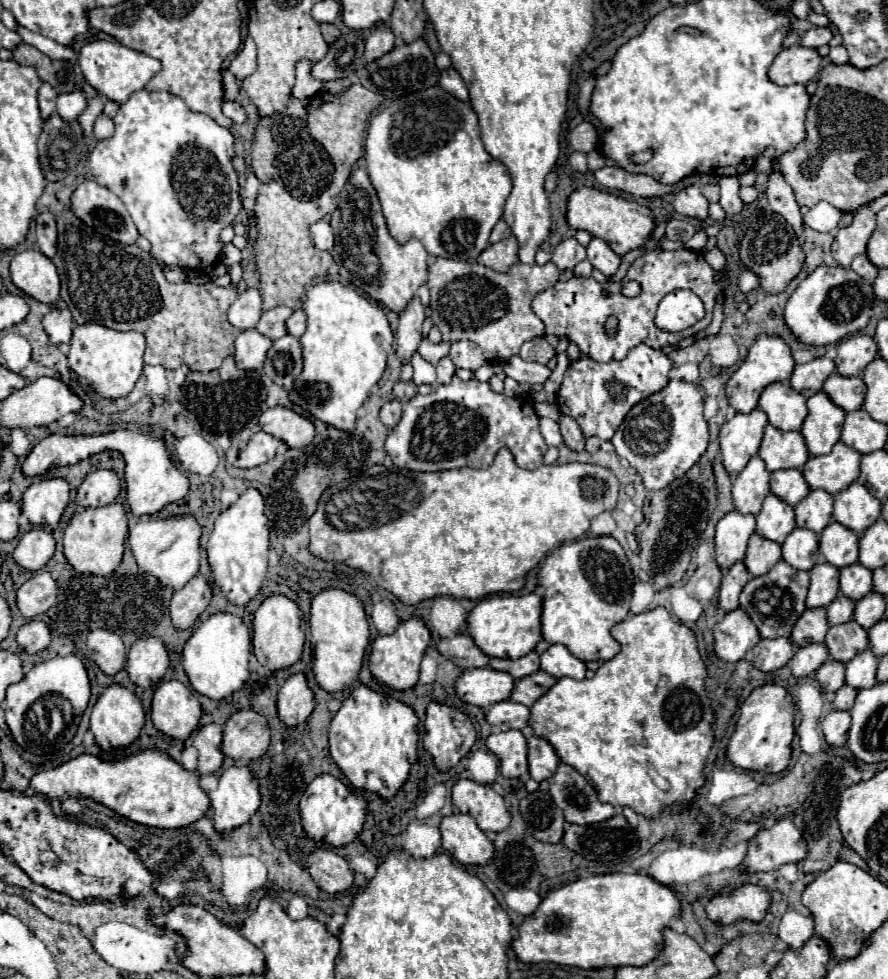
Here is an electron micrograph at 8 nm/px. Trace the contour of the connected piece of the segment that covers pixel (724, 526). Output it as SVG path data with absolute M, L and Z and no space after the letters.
M738 510L728 512L716 524L716 562L726 572L734 562L746 556L748 538L756 530L756 520L752 514L742 514Z

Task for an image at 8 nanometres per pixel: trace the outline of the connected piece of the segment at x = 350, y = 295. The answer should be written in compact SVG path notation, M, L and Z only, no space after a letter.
M318 282L308 288L304 300L304 312L308 316L308 328L300 338L302 354L304 354L304 370L300 378L294 382L294 390L290 392L290 400L298 404L302 410L308 410L314 418L336 426L340 430L354 430L354 420L358 408L368 398L372 386L384 374L386 356L392 348L394 334L390 330L390 322L380 304L372 298L362 296L354 286L346 282Z

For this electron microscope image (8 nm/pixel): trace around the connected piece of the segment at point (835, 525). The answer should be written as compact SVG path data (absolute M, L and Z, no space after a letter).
M830 522L820 534L820 552L836 568L850 566L858 560L858 536L840 522Z

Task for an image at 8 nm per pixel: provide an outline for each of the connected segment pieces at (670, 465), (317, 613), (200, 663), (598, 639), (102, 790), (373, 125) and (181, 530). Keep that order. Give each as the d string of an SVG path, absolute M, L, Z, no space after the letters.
M670 380L666 388L638 402L616 430L612 444L616 454L638 470L648 490L660 490L684 476L708 448L708 424L704 420L704 392L698 384Z
M324 588L312 598L310 640L314 642L314 678L328 692L342 692L358 678L366 646L370 642L364 604L356 594L342 588Z
M216 612L210 618L202 620L194 628L192 636L186 640L182 652L182 666L186 670L192 688L198 694L204 694L212 700L222 700L232 692L240 690L242 684L248 680L250 652L252 652L252 640L242 618L228 612Z
M610 536L580 538L570 544L562 544L552 550L540 570L540 586L544 586L544 610L542 610L542 636L550 644L566 646L582 662L588 660L612 660L620 652L620 644L612 638L610 630L622 622L630 612L632 598L632 572L620 544Z
M136 750L122 760L102 760L94 754L80 754L58 768L34 774L30 782L36 794L48 800L66 796L88 796L112 808L136 824L156 828L182 828L208 814L210 798L198 784L198 774L186 770L162 750Z
M430 86L394 100L370 118L364 158L388 230L396 242L404 244L410 238L418 238L430 254L464 262L476 260L488 248L484 242L488 242L492 228L502 218L504 202L512 190L512 178L508 168L486 152L476 114L468 102L454 98L440 86Z
M190 514L168 516L168 518L150 516L148 520L140 520L130 530L128 542L142 570L148 570L148 574L154 574L156 578L160 578L160 582L164 582L166 586L172 586L172 590L180 590L192 576L198 574L200 536L202 536L202 526Z

